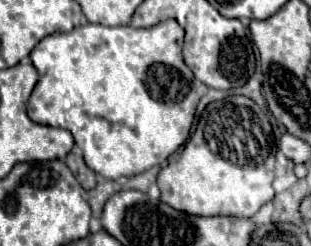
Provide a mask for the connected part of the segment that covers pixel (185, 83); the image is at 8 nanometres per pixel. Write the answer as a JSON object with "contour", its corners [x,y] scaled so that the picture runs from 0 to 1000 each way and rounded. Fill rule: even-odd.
{"contour":[[[527,81],[489,114],[270,98],[212,138],[135,154],[96,220],[129,325],[84,423],[90,472],[116,504],[225,528],[244,593],[270,618],[283,683],[354,732],[457,707],[489,675],[534,659],[540,634],[605,569],[643,407],[624,350],[624,301],[585,244],[566,130],[592,130],[579,98],[566,81]]]}

